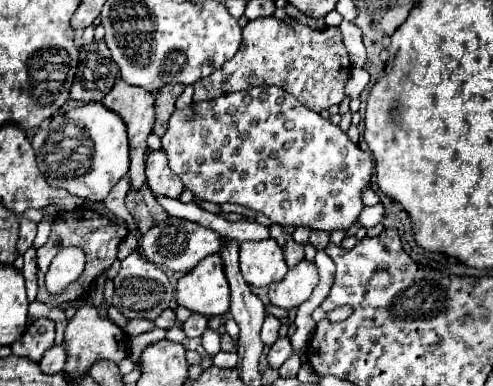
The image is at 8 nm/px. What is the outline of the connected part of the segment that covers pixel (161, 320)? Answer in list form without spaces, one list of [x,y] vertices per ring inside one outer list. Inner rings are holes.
[[[166,309],[158,319],[156,319],[156,327],[162,327],[162,329],[170,329],[174,325],[180,325],[182,327],[182,321],[176,319],[176,313],[172,309]]]

